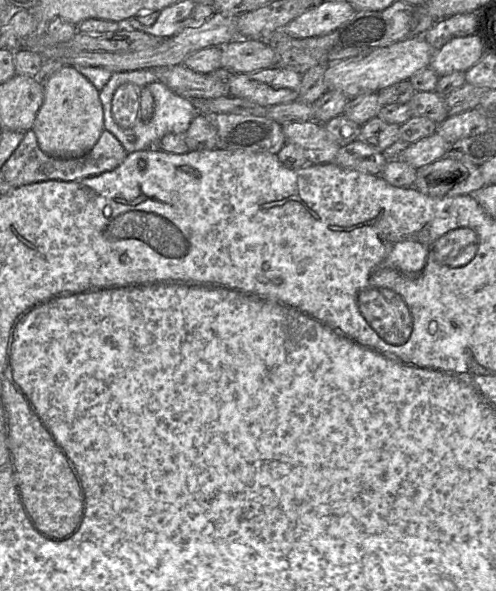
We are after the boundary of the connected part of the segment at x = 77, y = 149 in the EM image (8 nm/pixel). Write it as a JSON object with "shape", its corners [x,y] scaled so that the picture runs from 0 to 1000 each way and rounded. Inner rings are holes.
{"shape":[[[129,110],[97,135],[89,171],[67,212],[79,249],[115,267],[157,267],[177,259],[210,220],[208,181],[194,147],[145,110]]]}

